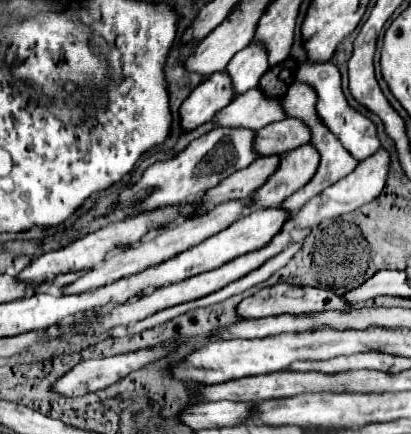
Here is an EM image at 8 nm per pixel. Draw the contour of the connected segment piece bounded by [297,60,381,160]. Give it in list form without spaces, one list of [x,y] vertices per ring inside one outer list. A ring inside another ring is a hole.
[[[307,60],[299,72],[297,72],[297,80],[301,82],[307,82],[305,78],[309,78],[309,84],[315,88],[317,96],[319,96],[319,102],[317,102],[317,114],[319,118],[325,122],[325,126],[341,140],[341,144],[357,158],[357,160],[365,160],[367,156],[371,156],[373,152],[377,152],[381,148],[381,140],[377,136],[377,126],[367,118],[363,116],[361,112],[357,112],[355,108],[349,106],[345,94],[343,94],[343,88],[341,88],[341,74],[339,74],[339,68],[329,60],[329,62],[311,62]]]

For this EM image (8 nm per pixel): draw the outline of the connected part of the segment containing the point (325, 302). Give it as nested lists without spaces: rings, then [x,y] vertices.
[[[275,284],[269,288],[259,290],[257,294],[245,298],[237,306],[237,314],[243,318],[267,318],[267,316],[281,316],[281,314],[315,314],[315,312],[325,312],[325,310],[339,310],[339,312],[349,312],[353,306],[347,300],[341,300],[341,296],[333,294],[331,290],[323,288],[309,288],[309,286],[293,286],[293,284]]]

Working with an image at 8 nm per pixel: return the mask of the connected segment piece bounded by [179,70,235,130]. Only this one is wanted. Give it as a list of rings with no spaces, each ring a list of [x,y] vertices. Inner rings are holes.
[[[227,70],[211,74],[181,104],[179,114],[181,114],[183,130],[193,130],[209,122],[215,116],[215,112],[225,108],[233,98],[235,98],[235,92]]]

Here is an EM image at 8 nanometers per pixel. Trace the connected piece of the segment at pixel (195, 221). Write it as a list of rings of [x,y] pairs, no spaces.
[[[249,198],[227,200],[227,202],[223,202],[223,204],[217,204],[217,208],[213,208],[213,210],[207,212],[207,214],[195,216],[195,218],[191,218],[191,220],[183,220],[181,224],[175,224],[173,228],[167,228],[165,232],[159,232],[159,234],[155,234],[153,238],[143,240],[143,242],[139,242],[139,244],[133,246],[133,248],[127,248],[127,250],[121,250],[121,252],[113,252],[103,264],[99,264],[97,268],[85,272],[85,274],[83,274],[81,278],[77,278],[73,284],[61,288],[61,294],[81,294],[81,292],[97,290],[97,288],[101,288],[101,286],[105,286],[105,284],[117,282],[117,280],[121,280],[121,278],[127,278],[127,276],[133,276],[133,274],[137,274],[137,272],[143,272],[143,270],[147,270],[147,268],[151,268],[151,266],[157,266],[157,264],[161,264],[161,262],[173,258],[173,256],[177,256],[177,254],[181,254],[181,252],[185,252],[185,250],[189,250],[189,248],[201,244],[203,240],[215,236],[217,232],[229,228],[229,224],[237,222],[239,218],[243,218],[245,214],[249,214],[251,210],[253,210],[253,206],[249,204]]]

